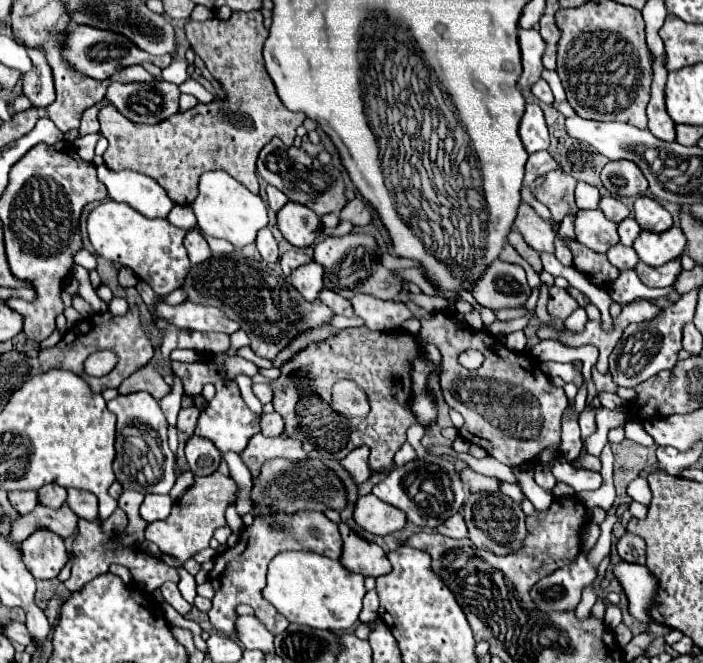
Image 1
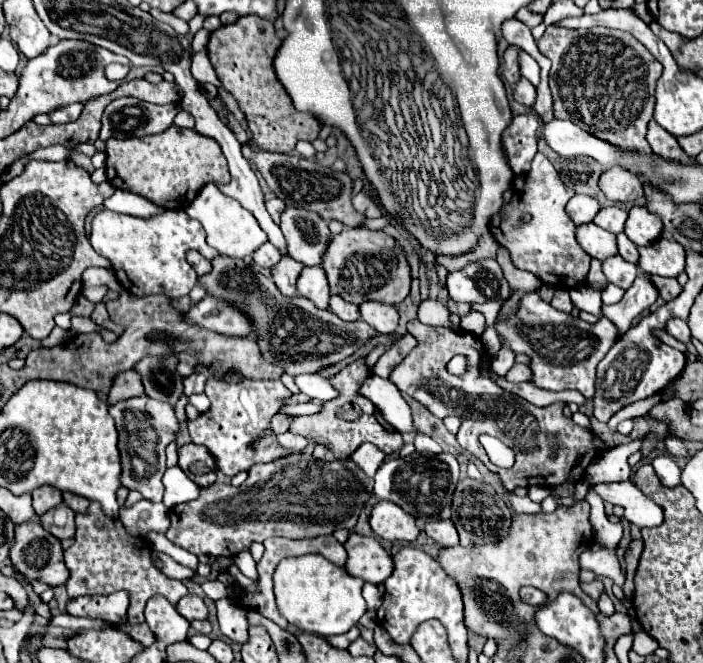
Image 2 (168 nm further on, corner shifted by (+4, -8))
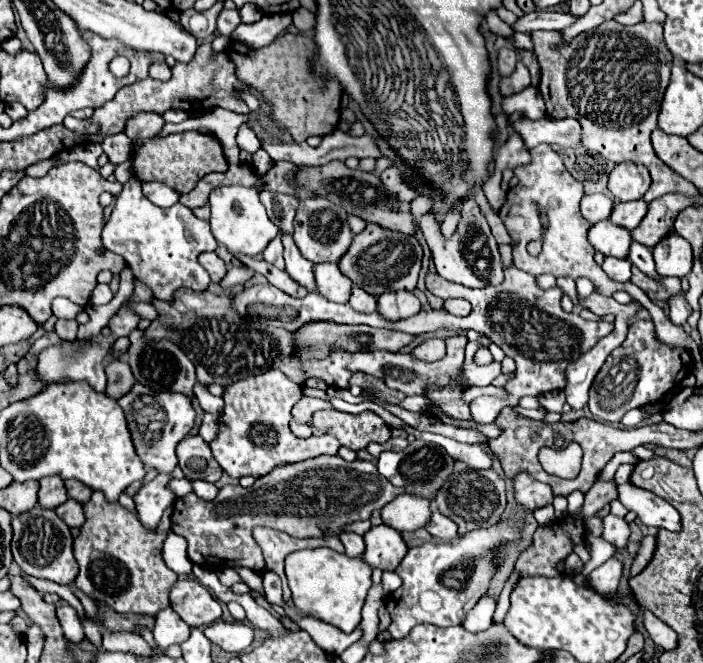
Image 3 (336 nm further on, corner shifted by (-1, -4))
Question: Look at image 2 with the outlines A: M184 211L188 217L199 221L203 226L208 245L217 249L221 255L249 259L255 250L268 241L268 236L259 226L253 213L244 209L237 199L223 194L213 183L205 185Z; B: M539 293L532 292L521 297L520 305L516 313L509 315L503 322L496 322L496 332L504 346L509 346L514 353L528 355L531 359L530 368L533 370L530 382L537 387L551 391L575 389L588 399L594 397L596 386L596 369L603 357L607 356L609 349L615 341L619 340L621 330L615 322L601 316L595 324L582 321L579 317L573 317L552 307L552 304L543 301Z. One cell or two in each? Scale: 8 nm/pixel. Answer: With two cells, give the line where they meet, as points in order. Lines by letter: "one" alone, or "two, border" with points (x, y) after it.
A: one
B: one

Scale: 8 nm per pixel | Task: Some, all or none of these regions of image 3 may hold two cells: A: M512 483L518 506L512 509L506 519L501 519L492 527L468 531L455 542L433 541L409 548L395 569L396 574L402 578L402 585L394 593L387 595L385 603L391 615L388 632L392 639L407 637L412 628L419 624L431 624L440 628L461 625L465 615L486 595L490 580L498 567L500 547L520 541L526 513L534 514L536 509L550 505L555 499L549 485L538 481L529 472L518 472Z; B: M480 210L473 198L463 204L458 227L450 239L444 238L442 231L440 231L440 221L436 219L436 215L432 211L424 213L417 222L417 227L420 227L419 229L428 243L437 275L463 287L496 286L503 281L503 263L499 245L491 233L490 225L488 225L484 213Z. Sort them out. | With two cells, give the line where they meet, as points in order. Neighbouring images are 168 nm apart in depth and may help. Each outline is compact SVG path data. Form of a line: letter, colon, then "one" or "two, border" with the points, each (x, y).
A: one
B: one

